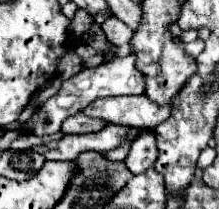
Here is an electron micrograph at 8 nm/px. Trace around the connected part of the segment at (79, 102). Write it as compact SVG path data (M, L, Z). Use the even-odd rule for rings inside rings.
M130 54L130 58L112 56L112 58L104 60L102 64L94 66L94 68L84 68L76 76L72 76L70 80L64 80L60 92L56 96L52 96L38 112L34 112L32 118L24 126L34 126L34 130L30 130L30 132L36 136L56 134L56 132L60 132L60 124L68 116L82 112L96 98L108 98L108 96L120 96L120 94L128 94L128 96L130 94L144 94L146 92L144 82L146 82L146 78L142 78L142 72L136 68L134 54Z

